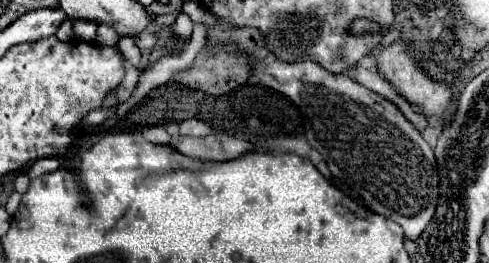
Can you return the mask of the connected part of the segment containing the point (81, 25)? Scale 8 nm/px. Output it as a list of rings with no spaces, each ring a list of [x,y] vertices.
[[[84,19],[74,21],[74,37],[77,39],[88,39],[88,41],[95,41],[96,23],[94,23],[94,21],[86,21]]]

